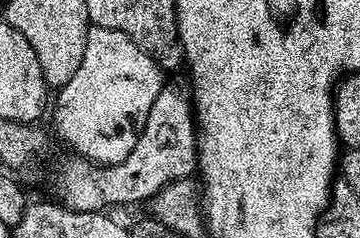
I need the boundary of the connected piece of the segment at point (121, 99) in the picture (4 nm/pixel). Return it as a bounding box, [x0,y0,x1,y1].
[52,27,165,164]

